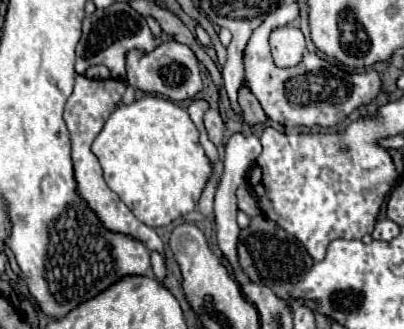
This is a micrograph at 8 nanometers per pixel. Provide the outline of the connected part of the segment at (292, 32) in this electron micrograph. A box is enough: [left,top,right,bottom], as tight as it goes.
[269,27,305,67]

